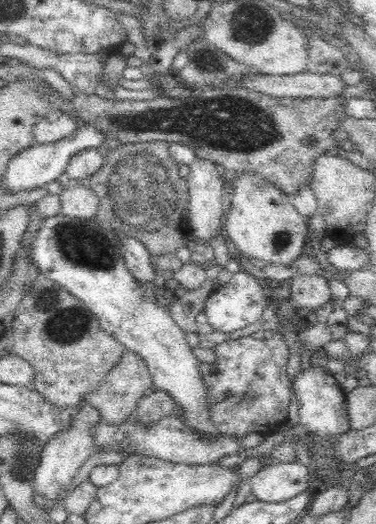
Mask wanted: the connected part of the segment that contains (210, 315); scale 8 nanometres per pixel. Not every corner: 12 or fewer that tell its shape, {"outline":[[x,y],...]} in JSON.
{"outline":[[241,269],[207,299],[213,331],[235,335],[267,311],[267,290]]}

